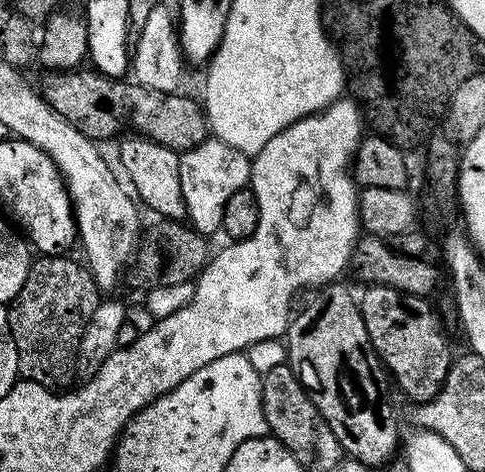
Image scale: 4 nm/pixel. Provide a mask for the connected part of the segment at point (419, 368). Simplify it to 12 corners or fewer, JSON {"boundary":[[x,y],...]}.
{"boundary":[[384,284],[358,302],[375,352],[416,405],[453,359],[432,301]]}

